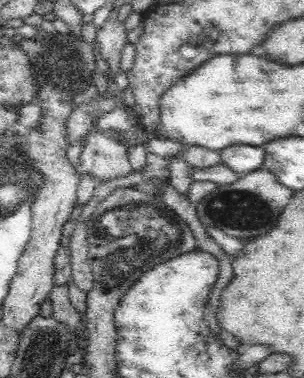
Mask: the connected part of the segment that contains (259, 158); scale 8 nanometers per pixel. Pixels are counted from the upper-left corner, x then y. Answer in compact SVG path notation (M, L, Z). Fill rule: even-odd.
M237 144L221 149L219 153L222 165L239 177L263 167L265 154L260 146Z

